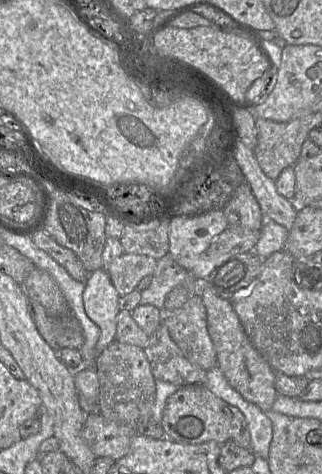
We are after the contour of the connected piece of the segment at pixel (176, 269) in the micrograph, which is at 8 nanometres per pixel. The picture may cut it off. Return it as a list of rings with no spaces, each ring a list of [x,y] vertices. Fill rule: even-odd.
[[[168,252],[156,261],[150,286],[141,291],[140,305],[152,305],[163,309],[167,294],[177,286],[189,291],[189,298],[195,295],[196,278],[182,268]]]

